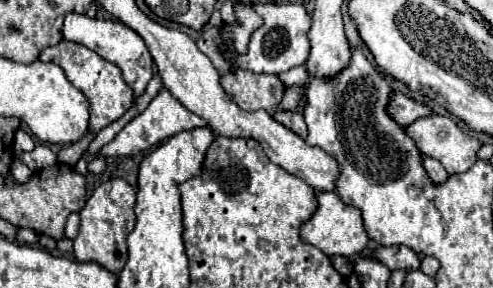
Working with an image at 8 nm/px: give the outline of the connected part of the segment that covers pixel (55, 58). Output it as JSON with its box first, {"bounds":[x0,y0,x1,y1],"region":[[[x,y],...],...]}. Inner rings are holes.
{"bounds":[39,40,133,166],"region":[[[63,40],[63,42],[55,44],[55,46],[49,46],[49,48],[41,50],[39,60],[43,60],[43,62],[55,62],[57,66],[61,66],[61,68],[65,70],[65,76],[69,78],[69,82],[71,82],[73,86],[77,86],[79,90],[83,90],[83,94],[89,98],[89,104],[91,104],[91,126],[89,126],[87,138],[81,138],[77,144],[65,146],[65,148],[57,154],[59,162],[63,162],[63,164],[67,164],[67,166],[75,166],[77,160],[79,160],[79,158],[83,156],[83,152],[87,150],[89,142],[95,138],[95,134],[97,134],[101,128],[105,128],[107,124],[119,120],[119,118],[133,106],[133,90],[131,90],[131,86],[123,80],[121,70],[119,70],[115,64],[111,64],[111,62],[107,62],[107,60],[101,60],[95,52],[91,52],[89,48],[85,48],[85,46],[81,46],[81,44],[75,44],[75,42]]]}

